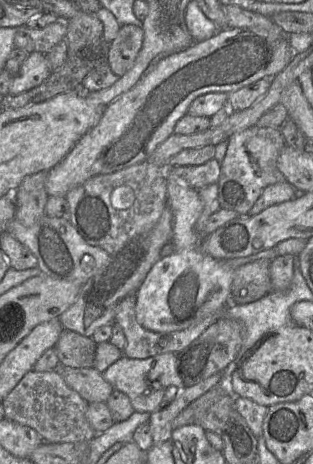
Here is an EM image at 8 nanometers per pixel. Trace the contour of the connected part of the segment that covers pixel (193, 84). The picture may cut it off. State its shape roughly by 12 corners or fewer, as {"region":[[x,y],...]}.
{"region":[[286,34],[166,56],[48,171],[48,196],[145,162],[190,104],[272,78]]}

